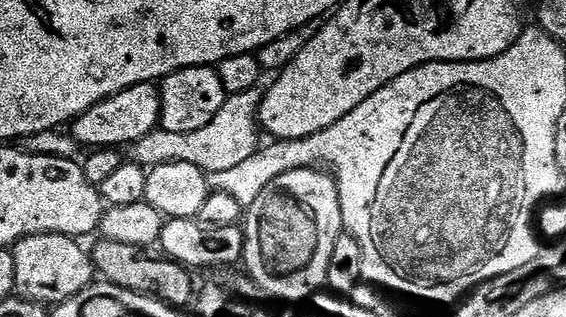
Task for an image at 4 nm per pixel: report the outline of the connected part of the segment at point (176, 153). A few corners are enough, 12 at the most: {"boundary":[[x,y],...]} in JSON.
{"boundary":[[259,88],[228,95],[210,125],[157,128],[131,144],[143,167],[185,161],[208,175],[259,150]]}

